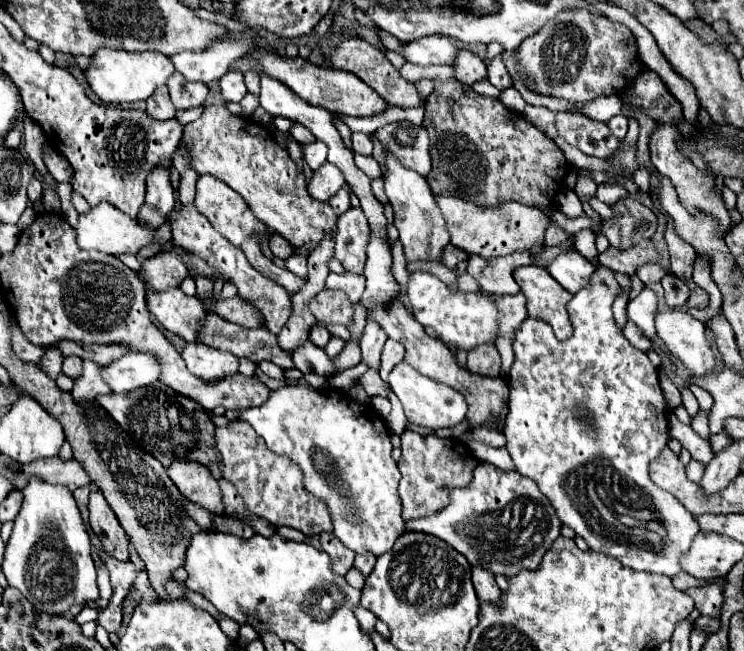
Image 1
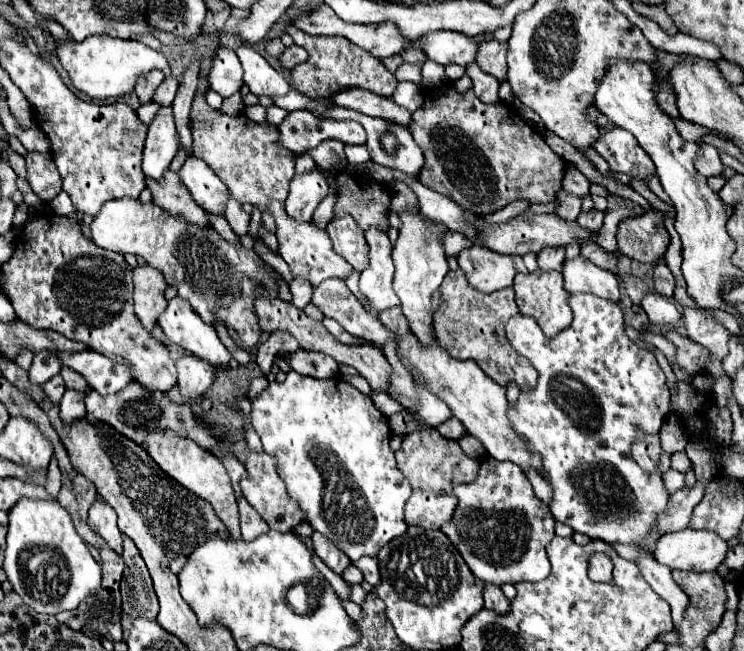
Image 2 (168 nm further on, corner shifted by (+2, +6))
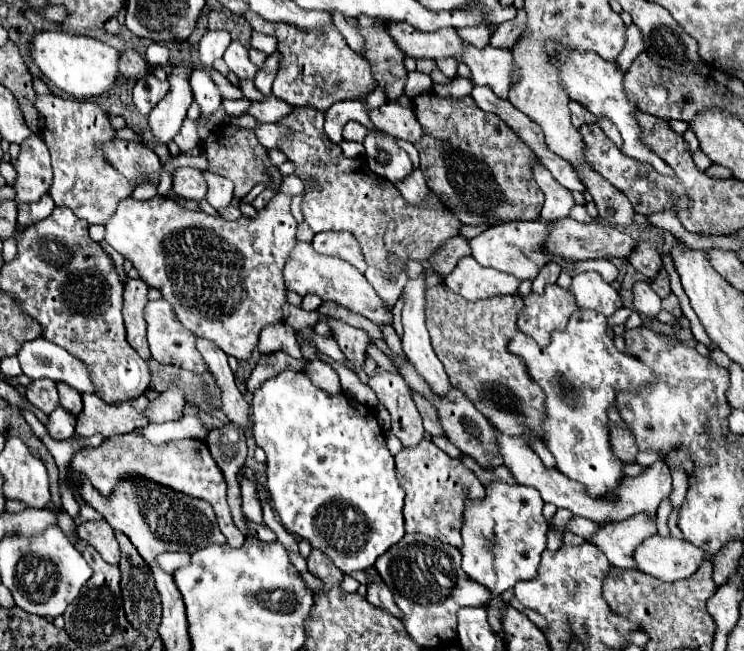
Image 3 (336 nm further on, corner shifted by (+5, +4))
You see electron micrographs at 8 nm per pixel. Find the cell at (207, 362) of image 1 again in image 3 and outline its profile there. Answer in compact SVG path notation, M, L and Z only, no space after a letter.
M167 389L157 399L149 401L143 415L149 423L165 423L165 421L179 421L183 417L185 393L181 389Z

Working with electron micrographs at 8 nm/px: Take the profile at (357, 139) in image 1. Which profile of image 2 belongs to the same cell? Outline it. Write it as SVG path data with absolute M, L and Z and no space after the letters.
M292 111L278 129L282 133L282 145L292 153L306 153L326 139L338 139L352 145L366 143L366 133L360 123L320 119L310 111Z

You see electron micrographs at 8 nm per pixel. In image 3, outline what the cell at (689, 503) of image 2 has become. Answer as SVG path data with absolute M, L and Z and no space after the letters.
M635 515L621 523L607 523L599 527L589 541L603 551L611 565L621 569L635 569L635 559L631 559L631 551L635 551L635 547L643 539L655 533L655 519L649 519L647 515Z

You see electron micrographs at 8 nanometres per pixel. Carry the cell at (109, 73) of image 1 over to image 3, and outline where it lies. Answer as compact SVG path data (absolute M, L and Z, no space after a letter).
M35 31L29 53L41 75L49 79L49 83L53 83L57 89L65 91L75 99L95 97L115 87L119 73L119 51L93 37L73 35L65 31Z

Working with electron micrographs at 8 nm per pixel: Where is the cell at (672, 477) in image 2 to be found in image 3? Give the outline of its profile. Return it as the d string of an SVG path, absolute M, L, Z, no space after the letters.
M497 431L497 439L499 439L499 451L501 451L503 459L505 459L505 465L513 471L513 477L517 479L519 485L527 485L527 487L537 489L545 503L553 503L555 507L565 507L573 515L591 519L597 525L605 525L605 523L611 523L611 521L617 523L617 521L629 519L629 517L633 517L637 513L655 515L659 503L671 495L671 471L663 461L655 461L641 475L623 477L623 481L615 487L615 491L611 491L611 495L591 497L583 485L567 479L557 469L547 469L541 463L541 459L537 457L537 453L531 451L531 447L527 447L523 439L507 437L507 435L503 435L499 431Z

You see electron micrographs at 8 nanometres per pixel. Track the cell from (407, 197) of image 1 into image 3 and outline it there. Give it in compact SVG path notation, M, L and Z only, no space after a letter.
M425 275L417 277L417 279L409 279L405 291L403 291L403 297L405 297L405 307L403 307L403 329L405 329L405 335L403 335L403 351L407 355L407 359L411 361L411 365L415 367L415 371L425 379L425 383L431 387L431 391L439 397L445 397L449 391L451 391L451 383L449 383L449 377L443 369L443 363L437 359L433 347L431 347L431 339L429 339L429 333L427 333L427 327L425 327L425 313L423 313L423 307L425 307Z

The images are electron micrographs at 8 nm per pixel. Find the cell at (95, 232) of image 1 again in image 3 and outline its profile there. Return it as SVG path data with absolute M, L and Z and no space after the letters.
M275 193L275 197L257 211L255 217L227 221L223 217L207 215L205 211L189 211L167 197L153 197L149 201L137 201L127 197L119 203L115 215L105 225L105 241L133 263L139 277L161 291L163 299L169 301L177 319L195 335L213 341L227 355L245 361L251 357L259 343L259 333L267 325L283 321L285 285L283 267L295 247L297 221L289 211L291 197Z

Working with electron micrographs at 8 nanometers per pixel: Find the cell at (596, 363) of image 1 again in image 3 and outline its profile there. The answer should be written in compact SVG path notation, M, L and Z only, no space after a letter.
M579 309L571 317L565 331L553 333L551 343L545 349L541 349L535 341L531 341L529 335L519 333L509 343L509 351L525 359L531 379L547 395L547 401L545 401L547 417L543 421L543 427L545 427L543 443L557 459L557 469L563 475L567 475L569 479L583 483L591 495L595 495L595 497L609 495L625 475L621 471L623 463L619 459L615 459L615 455L611 455L611 447L609 447L609 439L607 439L607 407L615 403L617 389L633 391L635 387L653 383L655 375L651 375L651 371L647 371L647 367L643 367L643 363L639 363L637 359L631 359L625 353L617 351L617 347L613 345L613 339L607 335L607 317L599 315L593 309Z

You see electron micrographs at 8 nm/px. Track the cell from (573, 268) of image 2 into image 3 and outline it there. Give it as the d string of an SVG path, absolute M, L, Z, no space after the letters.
M579 273L573 277L571 293L577 299L581 309L595 309L605 317L611 317L617 309L623 307L619 293L601 279L599 273Z

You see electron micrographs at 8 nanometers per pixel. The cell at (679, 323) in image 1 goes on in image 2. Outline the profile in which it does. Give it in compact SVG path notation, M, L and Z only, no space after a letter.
M648 295L642 301L642 309L646 311L650 323L656 323L660 327L672 327L674 329L676 323L682 321L680 309L662 295Z

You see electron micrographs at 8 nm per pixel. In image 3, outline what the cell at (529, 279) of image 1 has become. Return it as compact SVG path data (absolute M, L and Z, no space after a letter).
M559 285L547 287L545 295L529 293L523 297L523 311L519 313L519 329L537 341L539 347L547 347L553 331L563 331L569 317L579 309L573 295Z

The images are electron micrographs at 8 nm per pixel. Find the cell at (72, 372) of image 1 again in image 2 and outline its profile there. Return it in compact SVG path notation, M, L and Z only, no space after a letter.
M64 367L64 369L60 371L60 375L64 377L64 383L66 383L66 387L68 387L68 389L78 389L78 391L82 391L82 389L88 389L88 385L86 385L86 379L84 379L84 377L82 377L78 371Z

